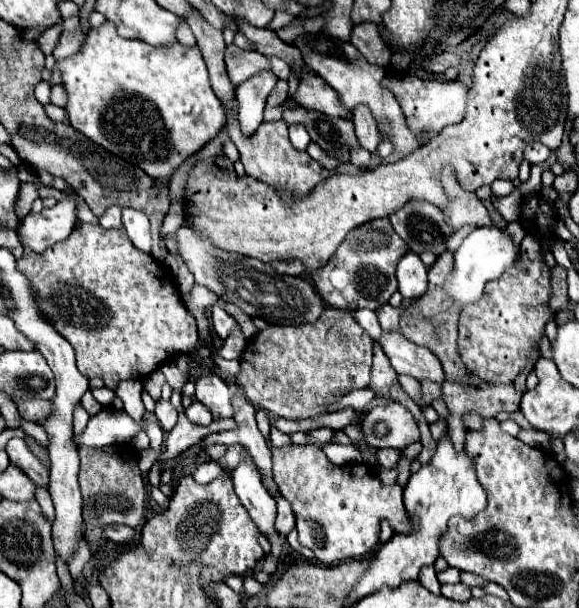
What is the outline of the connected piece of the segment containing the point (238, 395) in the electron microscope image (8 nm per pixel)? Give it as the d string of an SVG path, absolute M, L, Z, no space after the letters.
M234 380L228 382L228 388L232 390L232 406L234 406L234 420L236 420L236 428L228 430L228 432L218 432L218 434L210 434L202 440L200 446L208 446L208 444L242 444L254 458L256 466L264 472L268 484L270 484L270 492L276 492L276 484L272 482L272 454L270 448L266 446L264 436L260 434L258 426L256 426L256 418L254 418L254 406L248 402L248 398L244 398L244 392L240 390L240 386L234 384Z

